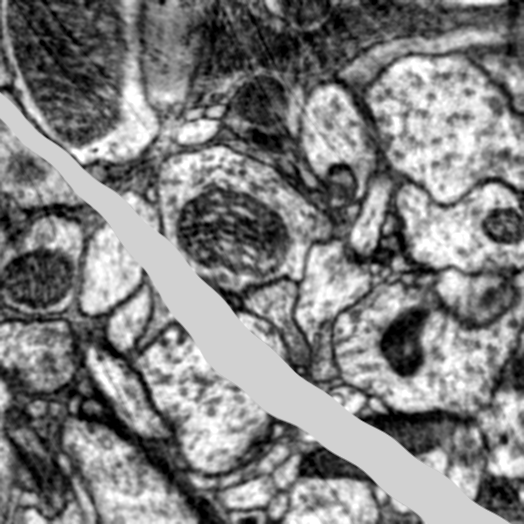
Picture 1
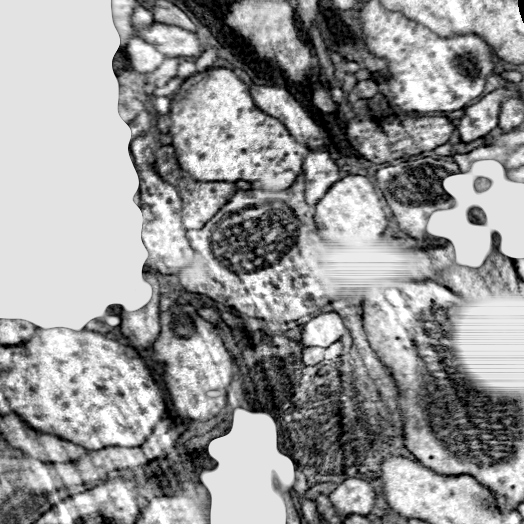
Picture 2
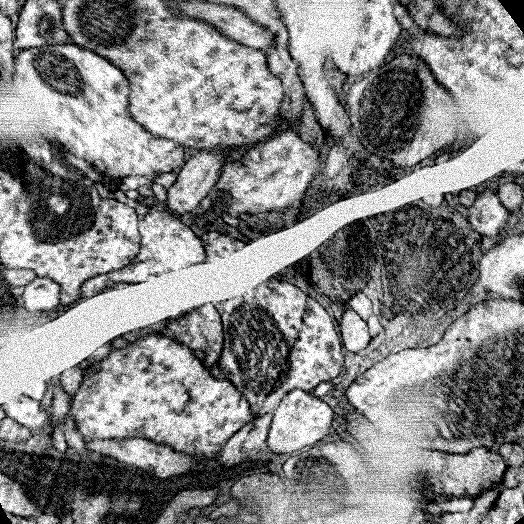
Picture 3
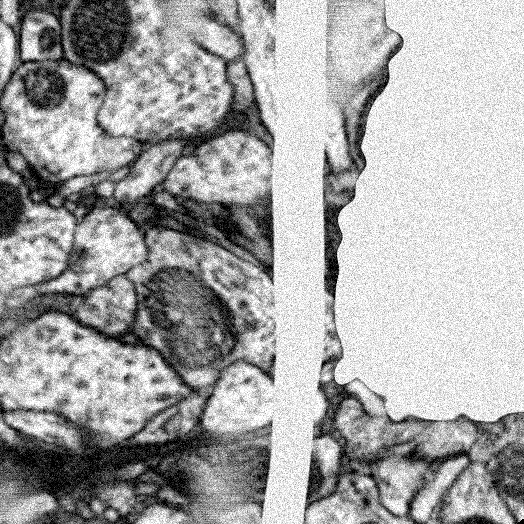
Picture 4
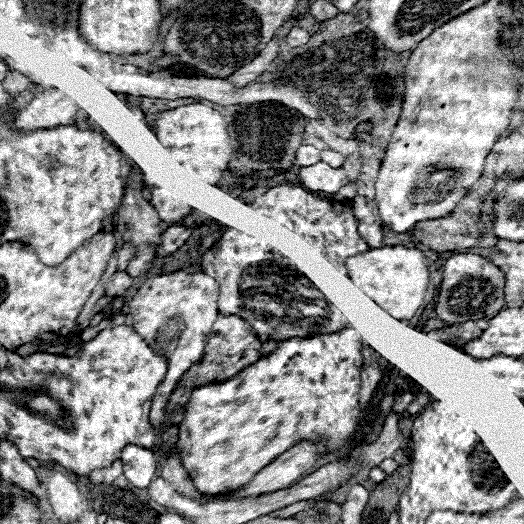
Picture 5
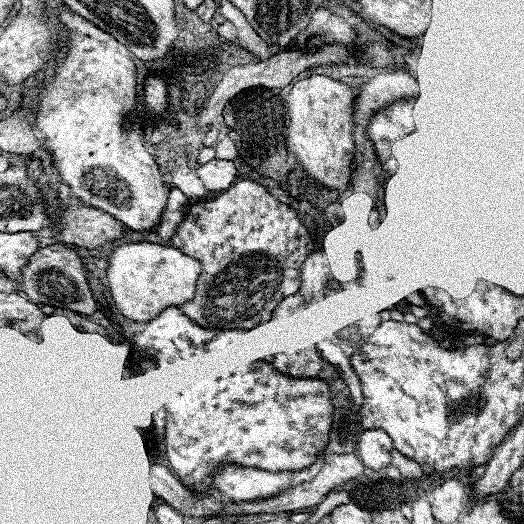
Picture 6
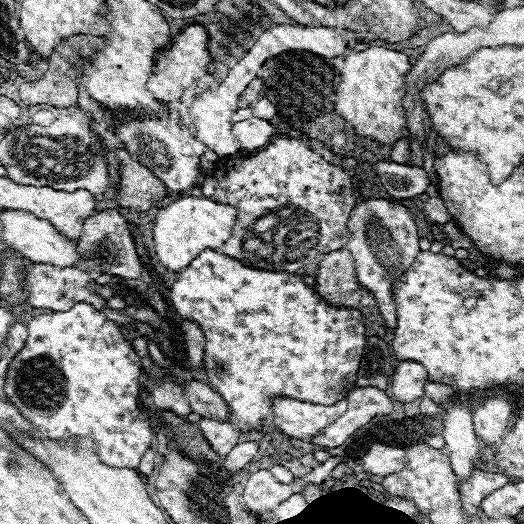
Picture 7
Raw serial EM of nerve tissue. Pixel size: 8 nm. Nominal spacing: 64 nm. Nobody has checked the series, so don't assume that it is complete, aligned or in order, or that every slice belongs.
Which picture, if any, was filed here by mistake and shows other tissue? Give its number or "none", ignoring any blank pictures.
none

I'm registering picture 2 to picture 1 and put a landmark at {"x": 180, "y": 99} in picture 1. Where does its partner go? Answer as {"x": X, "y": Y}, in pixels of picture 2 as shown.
{"x": 357, "y": 363}

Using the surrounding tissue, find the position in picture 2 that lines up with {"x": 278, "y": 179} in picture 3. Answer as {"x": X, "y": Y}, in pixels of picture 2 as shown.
{"x": 207, "y": 380}

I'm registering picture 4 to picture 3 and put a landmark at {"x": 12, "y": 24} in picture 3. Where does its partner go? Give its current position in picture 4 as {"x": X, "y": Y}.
{"x": 12, "y": 40}

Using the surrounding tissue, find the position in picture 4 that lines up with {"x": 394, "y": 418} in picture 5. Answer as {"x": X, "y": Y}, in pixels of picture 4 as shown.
{"x": 137, "y": 483}

